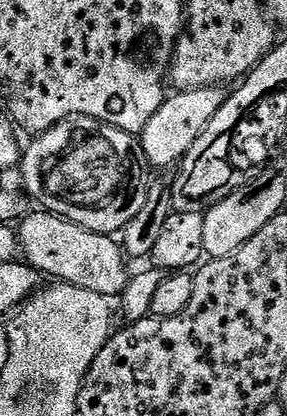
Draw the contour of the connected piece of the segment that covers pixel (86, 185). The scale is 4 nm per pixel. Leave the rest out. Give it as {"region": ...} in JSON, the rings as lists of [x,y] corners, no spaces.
{"region":[[[77,114],[65,118],[48,132],[37,135],[30,147],[25,147],[20,158],[22,182],[26,185],[25,193],[38,201],[41,209],[67,218],[70,222],[80,224],[97,234],[117,235],[125,230],[135,216],[144,208],[148,187],[146,187],[146,170],[148,163],[142,151],[142,143],[135,135],[124,132],[99,118],[89,118]]]}

